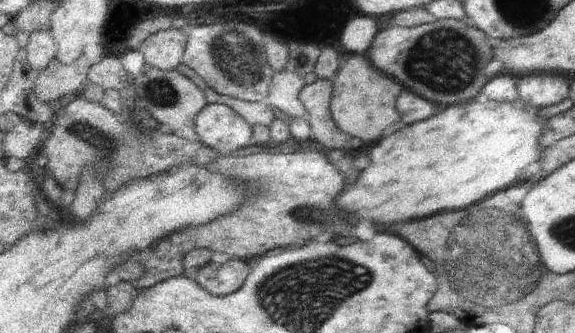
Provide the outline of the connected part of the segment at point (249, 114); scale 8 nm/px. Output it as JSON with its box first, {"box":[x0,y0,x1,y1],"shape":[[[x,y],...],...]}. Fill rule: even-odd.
{"box":[176,62,275,128],"shape":[[[181,62],[176,68],[181,74],[189,77],[206,96],[207,103],[225,103],[230,106],[237,114],[241,115],[241,118],[245,119],[245,122],[250,124],[252,128],[254,125],[262,124],[268,126],[273,122],[275,115],[271,111],[271,108],[264,102],[254,103],[251,101],[244,101],[241,99],[234,99],[229,95],[222,95],[215,92],[212,88],[207,86],[207,83],[193,70],[189,68],[185,63]]]}

